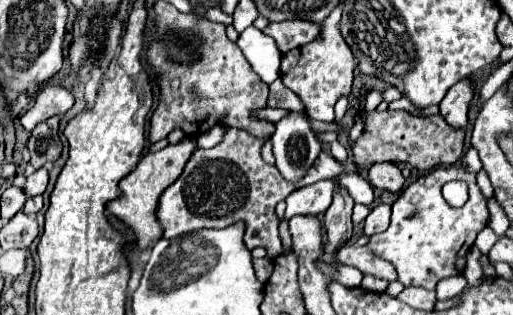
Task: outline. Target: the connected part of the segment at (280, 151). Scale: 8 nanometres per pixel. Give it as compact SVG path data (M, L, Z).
M290 112L282 118L270 140L276 168L292 184L306 176L308 168L312 168L316 156L320 154L320 142L310 130L306 116L300 112Z

